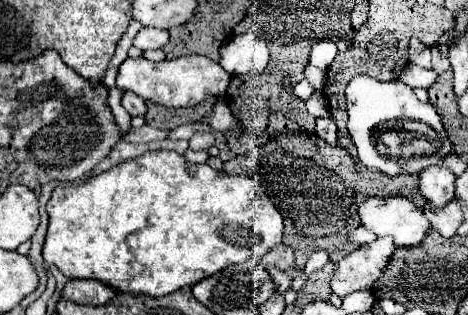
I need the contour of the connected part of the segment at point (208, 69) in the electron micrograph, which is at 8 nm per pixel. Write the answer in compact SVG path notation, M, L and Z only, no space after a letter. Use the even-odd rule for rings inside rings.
M184 56L176 60L150 62L146 58L124 60L116 78L120 90L130 90L144 100L162 104L166 108L184 108L204 102L208 96L222 96L230 84L228 72L206 56Z

